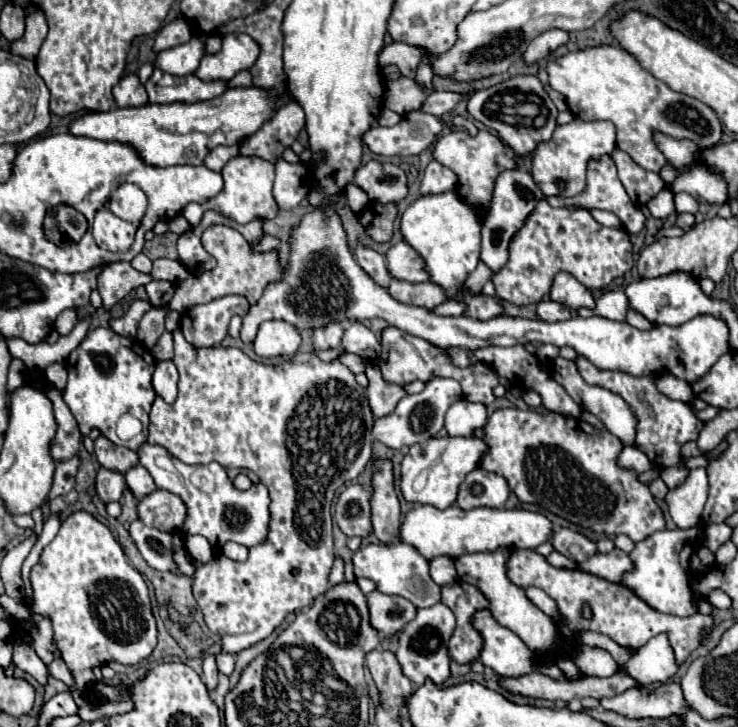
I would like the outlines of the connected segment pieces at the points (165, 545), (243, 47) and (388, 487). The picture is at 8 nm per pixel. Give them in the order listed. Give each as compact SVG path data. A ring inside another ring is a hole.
M138 518L130 524L128 528L132 542L140 550L142 558L148 562L148 566L156 570L166 570L166 572L176 572L176 564L172 560L172 544L170 544L170 534L160 532L156 528L150 528L142 524Z
M226 34L218 54L206 54L196 70L200 80L230 80L240 70L250 70L260 54L258 44L248 34Z
M376 462L372 480L372 528L382 544L390 544L400 536L400 502L392 486L392 464Z

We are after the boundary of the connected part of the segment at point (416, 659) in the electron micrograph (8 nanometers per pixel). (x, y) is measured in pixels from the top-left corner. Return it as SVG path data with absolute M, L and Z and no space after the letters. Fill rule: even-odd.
M442 602L420 610L420 614L410 624L406 624L406 628L398 636L400 646L396 650L396 658L398 658L398 664L402 666L402 674L410 678L410 682L414 682L416 686L422 686L430 678L436 686L444 684L444 680L450 676L448 672L450 658L446 652L446 640L450 640L450 632L454 632L454 626L456 626L454 614Z

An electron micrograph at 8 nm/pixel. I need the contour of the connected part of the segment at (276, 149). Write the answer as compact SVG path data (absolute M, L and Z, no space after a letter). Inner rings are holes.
M296 100L282 106L274 120L266 122L260 132L254 136L248 136L240 144L242 156L260 156L262 160L268 160L276 164L282 158L284 148L288 148L300 134L300 130L306 126L304 110Z

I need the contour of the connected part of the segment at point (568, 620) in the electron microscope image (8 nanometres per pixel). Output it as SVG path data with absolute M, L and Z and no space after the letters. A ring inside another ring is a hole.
M512 550L508 560L506 560L506 572L508 572L508 578L512 584L516 584L520 588L536 586L536 588L544 590L558 606L560 618L556 620L556 626L558 626L558 634L562 638L562 644L556 646L556 650L552 650L552 652L544 652L544 654L534 652L536 664L556 662L558 658L570 658L578 646L576 634L586 632L586 630L606 634L616 644L620 644L622 648L630 648L630 650L638 650L656 634L666 632L670 638L670 646L674 650L674 656L676 656L676 664L684 664L688 660L690 652L694 652L704 642L704 630L714 626L712 616L704 616L700 612L686 616L686 618L658 612L654 608L650 608L642 598L638 598L628 586L602 580L602 578L588 574L584 570L578 570L578 568L576 570L556 568L556 566L548 564L548 560L542 554L538 554L536 550ZM584 602L588 602L592 606L592 612L594 612L592 620L584 620L580 616L580 608Z

